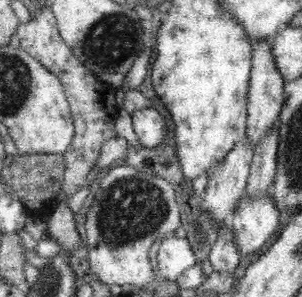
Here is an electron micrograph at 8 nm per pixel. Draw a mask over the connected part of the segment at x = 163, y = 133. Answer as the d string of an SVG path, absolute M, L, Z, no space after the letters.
M155 107L137 110L131 113L131 118L140 146L159 147L169 135L165 117Z

